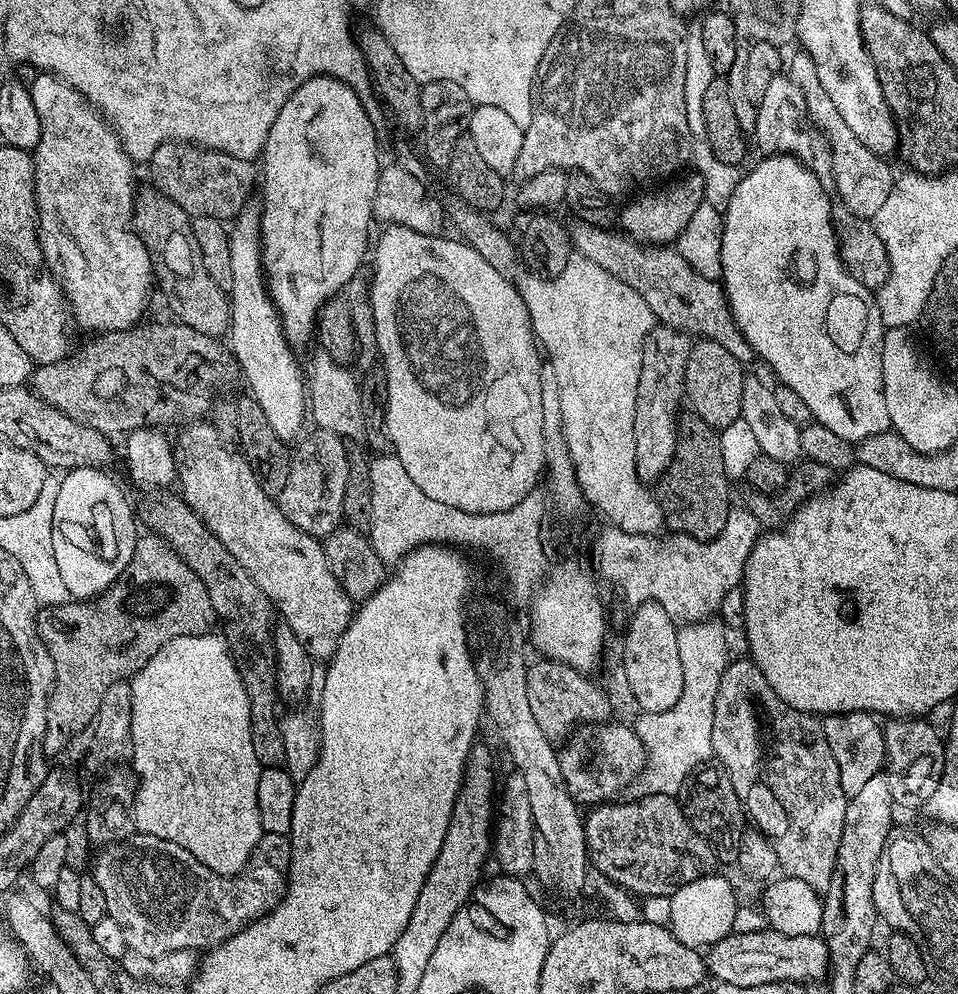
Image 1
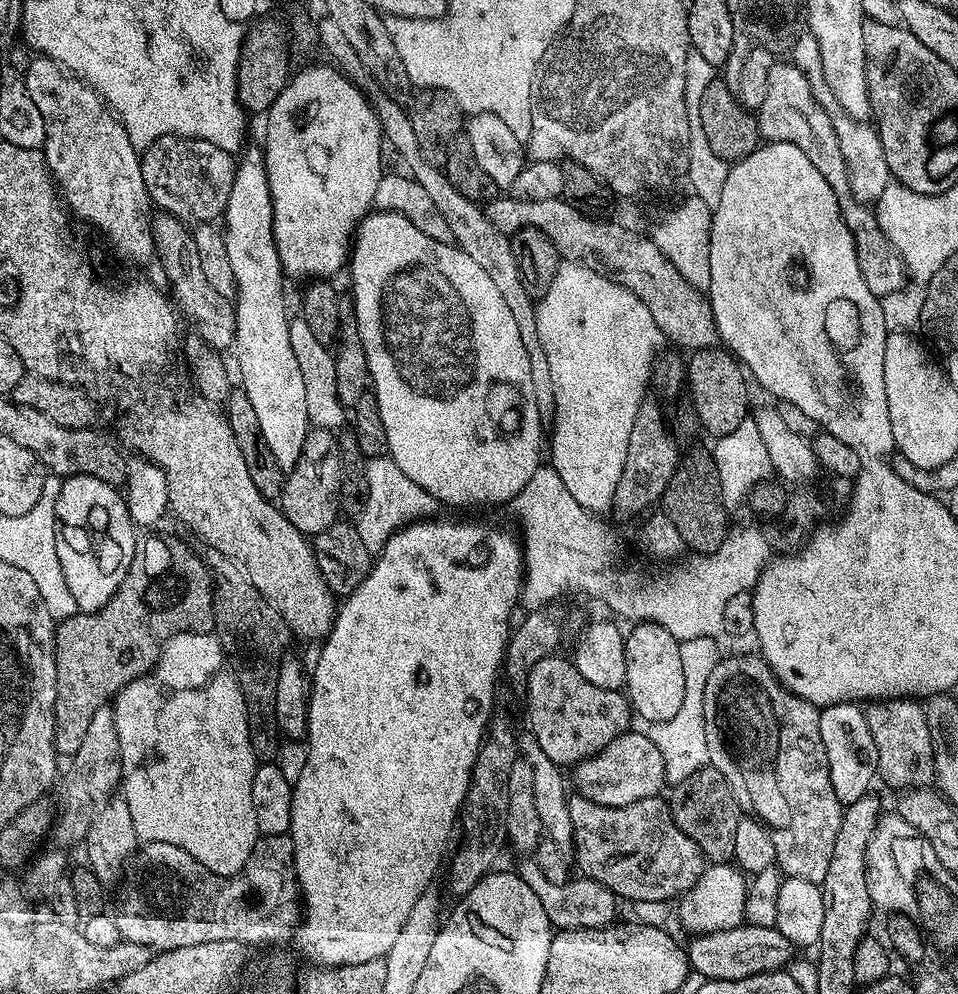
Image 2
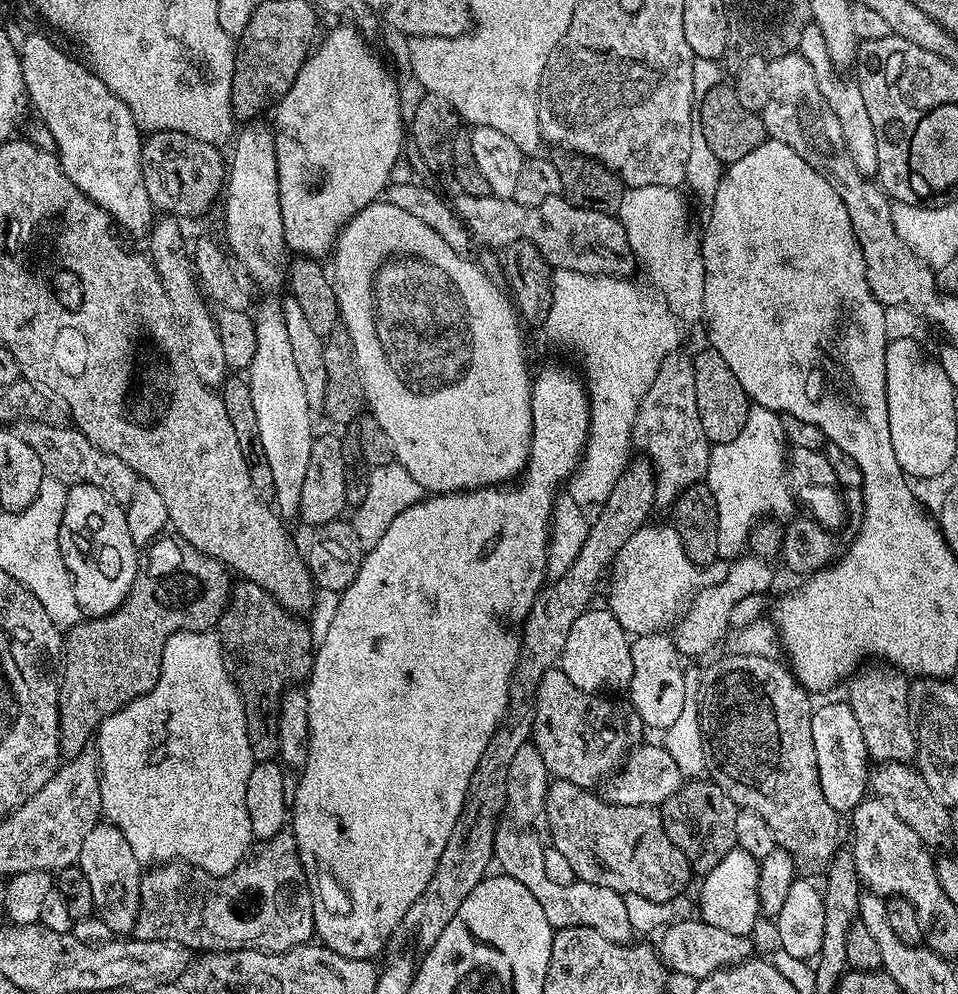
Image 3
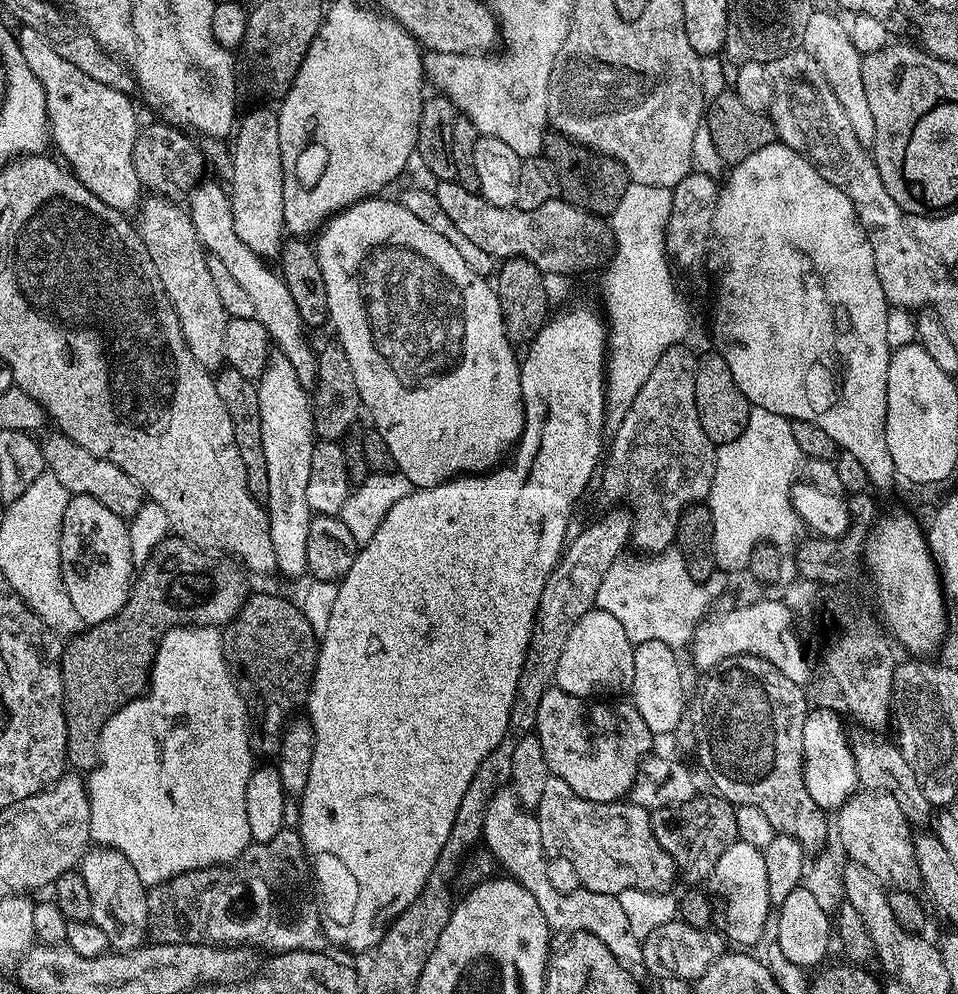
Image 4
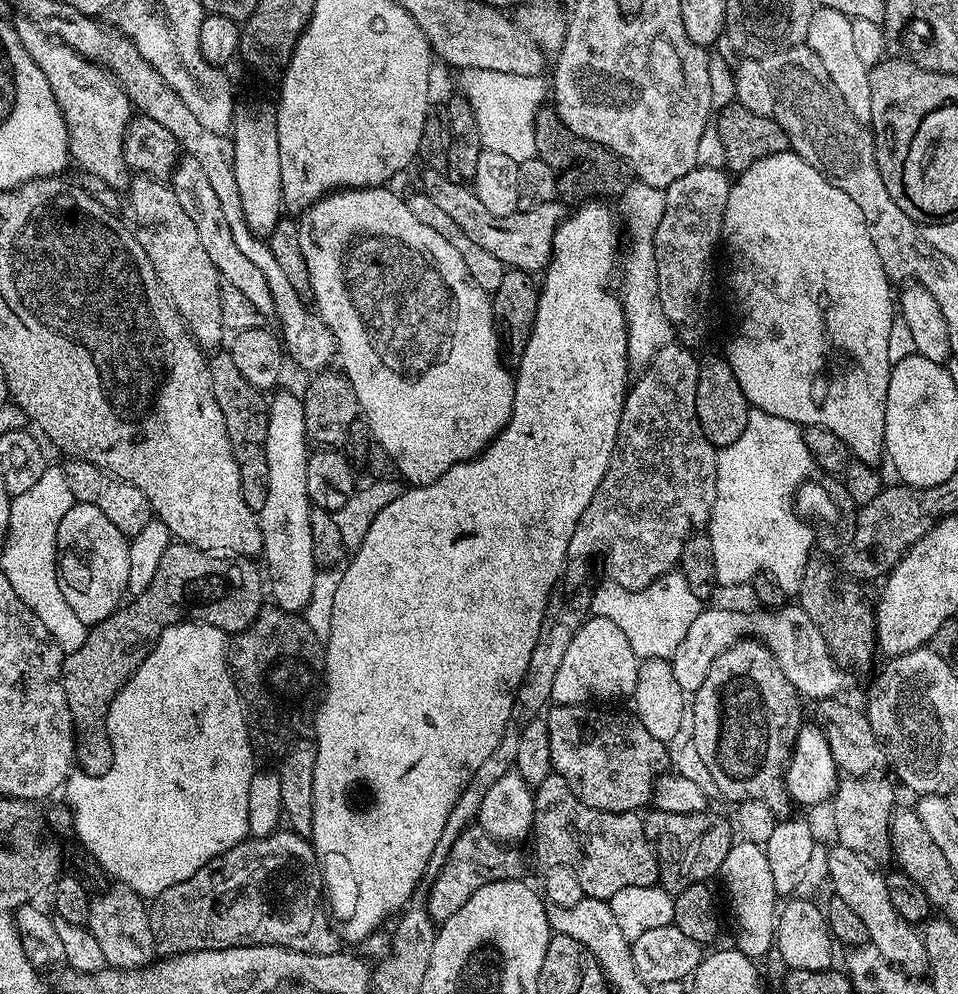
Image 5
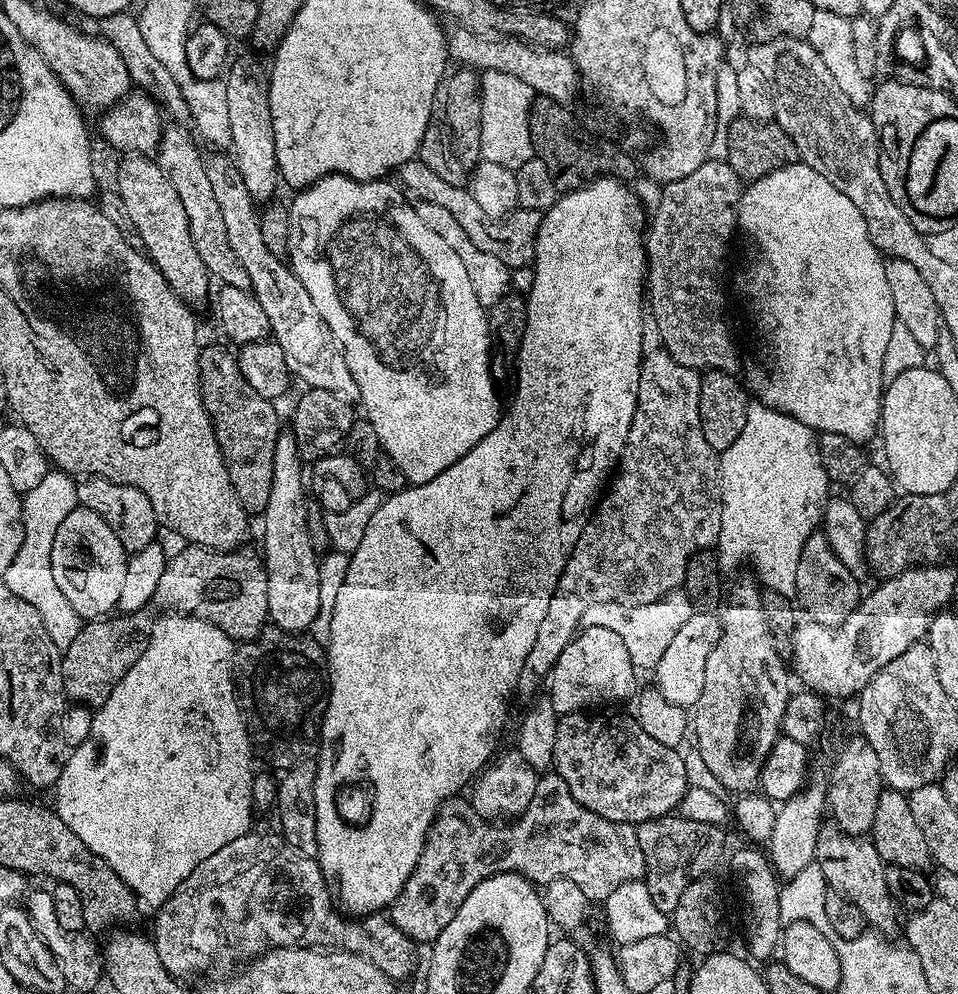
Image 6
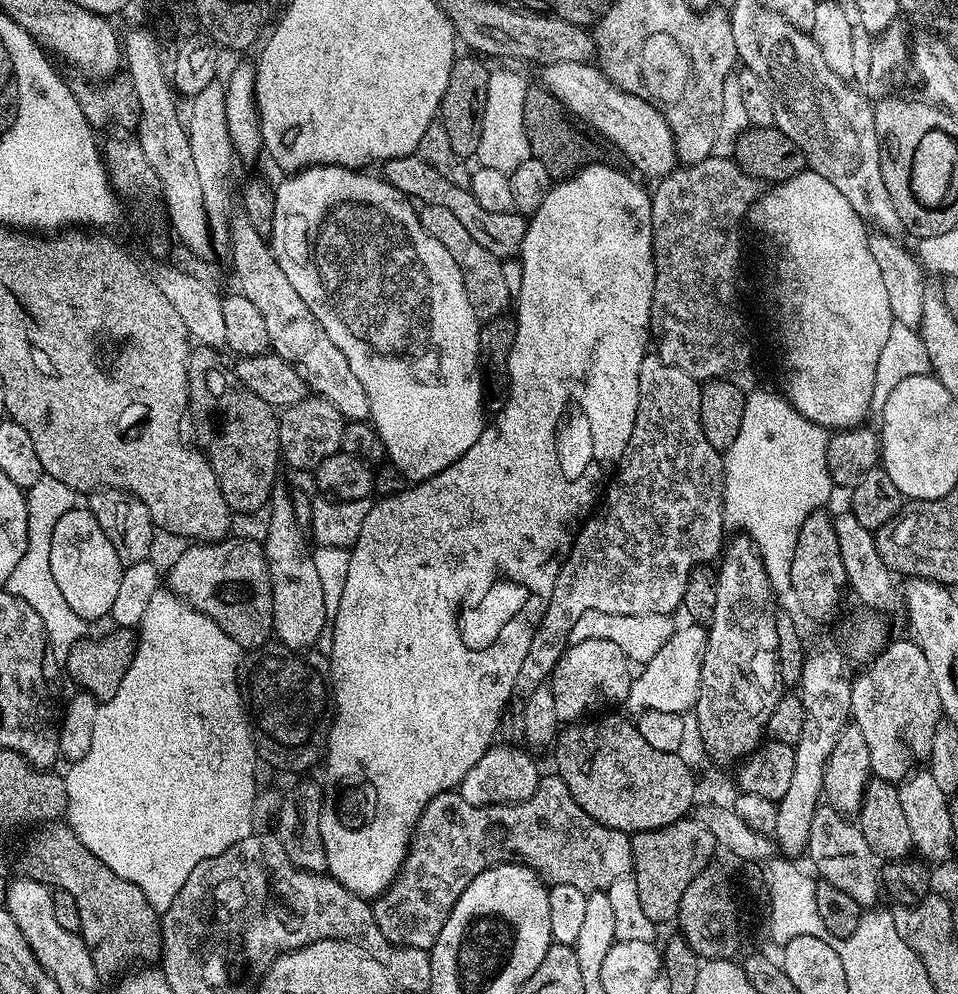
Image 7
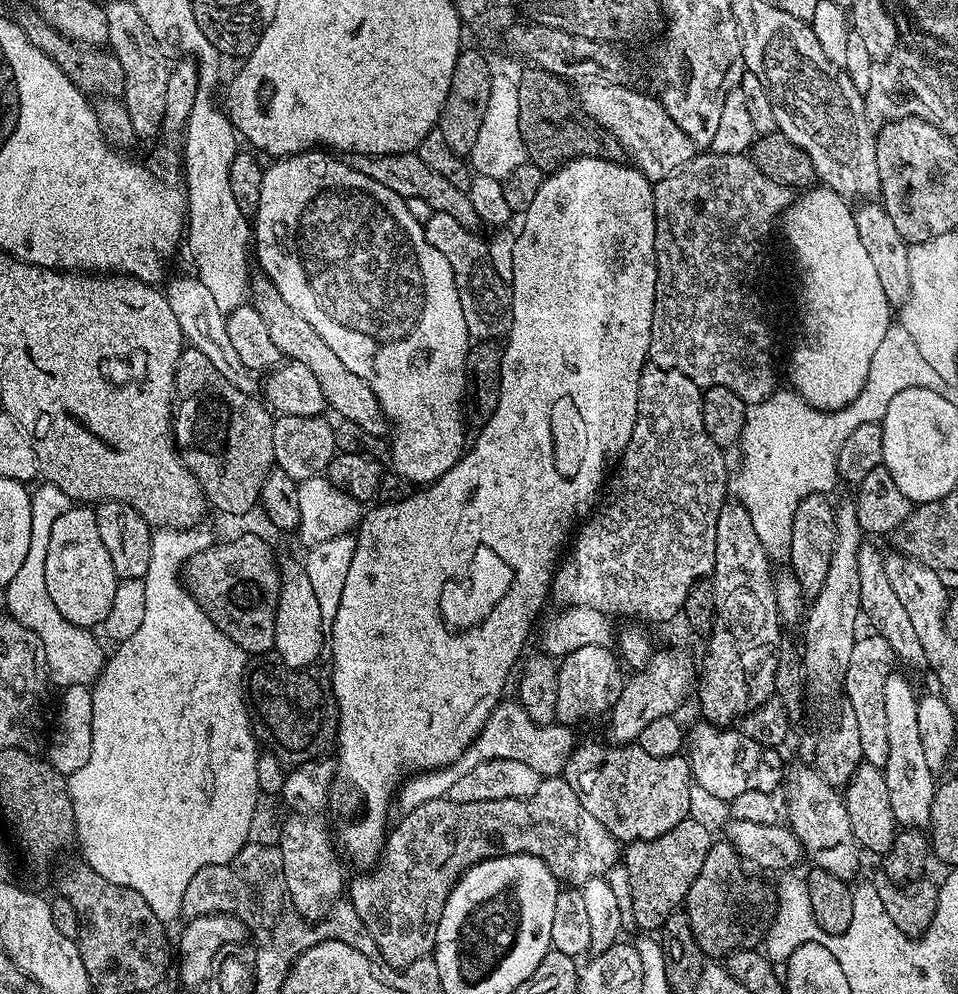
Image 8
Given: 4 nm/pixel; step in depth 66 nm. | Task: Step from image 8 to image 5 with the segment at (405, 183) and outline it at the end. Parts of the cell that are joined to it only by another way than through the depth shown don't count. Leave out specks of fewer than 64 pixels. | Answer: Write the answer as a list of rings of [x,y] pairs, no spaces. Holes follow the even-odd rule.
[[[425,171],[422,191],[440,207],[466,238],[471,238],[482,250],[494,254],[509,269],[529,274],[543,273],[552,259],[552,243],[558,226],[563,222],[566,208],[563,203],[551,200],[542,206],[518,210],[509,216],[495,216],[482,206],[475,191],[467,183],[451,178],[443,172]]]

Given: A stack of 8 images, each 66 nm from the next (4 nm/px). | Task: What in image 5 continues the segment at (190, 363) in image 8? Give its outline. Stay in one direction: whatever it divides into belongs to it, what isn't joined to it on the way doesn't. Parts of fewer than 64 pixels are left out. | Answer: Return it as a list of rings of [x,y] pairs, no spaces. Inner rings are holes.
[[[213,351],[208,360],[210,382],[214,390],[214,398],[218,398],[218,407],[222,410],[222,418],[226,422],[226,434],[230,438],[232,453],[238,462],[238,474],[242,482],[242,498],[246,502],[246,506],[250,506],[253,512],[259,514],[262,506],[266,506],[266,494],[268,493],[266,432],[268,430],[269,401],[266,399],[265,393],[250,386],[250,382],[246,382],[246,377],[239,372],[231,351],[222,351]]]

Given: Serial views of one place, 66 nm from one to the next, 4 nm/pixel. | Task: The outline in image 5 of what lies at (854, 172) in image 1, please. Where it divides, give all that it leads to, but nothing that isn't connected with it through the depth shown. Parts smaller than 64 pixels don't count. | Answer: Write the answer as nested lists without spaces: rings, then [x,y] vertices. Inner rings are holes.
[[[816,6],[810,17],[809,34],[806,47],[814,50],[818,58],[822,58],[822,66],[830,73],[830,82],[842,94],[842,102],[846,102],[846,110],[858,118],[858,122],[867,125],[871,121],[870,114],[870,70],[862,66],[862,61],[856,53],[852,40],[852,17],[842,14],[838,10],[830,10]]]

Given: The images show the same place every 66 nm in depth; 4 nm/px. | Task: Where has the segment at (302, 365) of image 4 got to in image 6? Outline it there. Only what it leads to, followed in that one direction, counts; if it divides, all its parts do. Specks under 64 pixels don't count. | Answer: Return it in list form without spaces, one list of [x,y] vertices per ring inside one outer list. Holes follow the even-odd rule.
[[[165,127],[160,133],[158,163],[178,192],[179,201],[182,202],[186,219],[189,222],[194,249],[198,250],[198,254],[201,255],[202,262],[205,263],[209,273],[220,284],[250,289],[250,278],[246,274],[242,262],[238,262],[234,250],[230,250],[228,245],[226,226],[222,223],[222,210],[218,210],[218,201],[214,198],[210,178],[206,178],[205,157],[200,156],[199,150],[192,145],[192,140],[184,133],[185,129],[183,127],[171,127]]]

